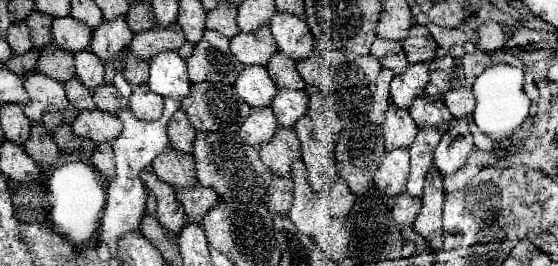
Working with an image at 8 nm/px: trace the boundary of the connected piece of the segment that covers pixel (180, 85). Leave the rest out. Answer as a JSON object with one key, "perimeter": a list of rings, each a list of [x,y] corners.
{"perimeter":[[[158,52],[148,60],[150,64],[150,90],[158,92],[160,96],[170,96],[180,100],[190,90],[190,80],[186,72],[186,62],[180,58],[178,52]]]}

